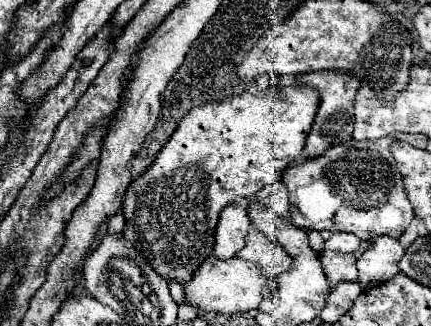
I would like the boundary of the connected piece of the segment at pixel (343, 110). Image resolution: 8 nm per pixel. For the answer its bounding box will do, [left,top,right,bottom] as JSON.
[295,70,359,158]

